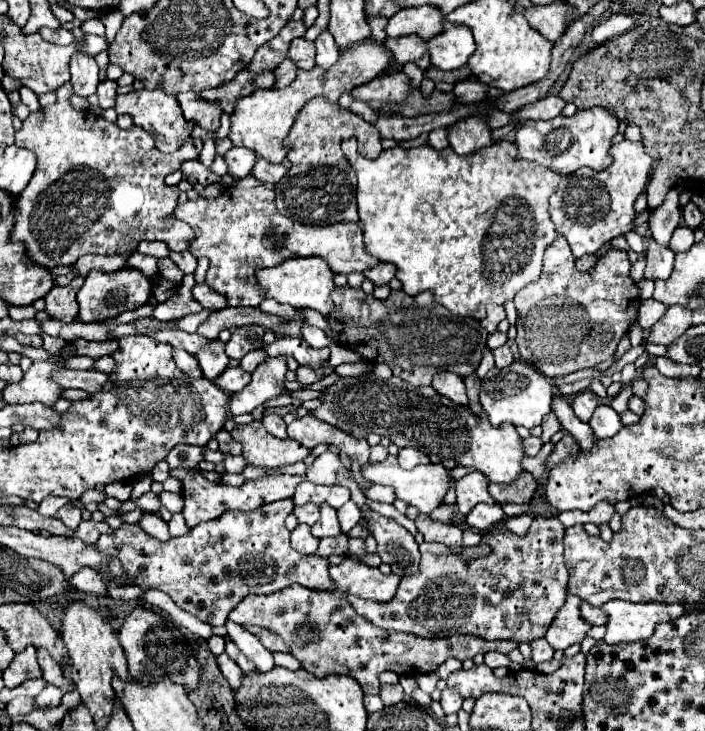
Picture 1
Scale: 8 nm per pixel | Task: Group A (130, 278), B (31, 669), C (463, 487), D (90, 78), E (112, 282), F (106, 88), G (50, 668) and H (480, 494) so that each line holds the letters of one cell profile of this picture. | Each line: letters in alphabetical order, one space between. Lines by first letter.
A E
B
C H
D
F
G

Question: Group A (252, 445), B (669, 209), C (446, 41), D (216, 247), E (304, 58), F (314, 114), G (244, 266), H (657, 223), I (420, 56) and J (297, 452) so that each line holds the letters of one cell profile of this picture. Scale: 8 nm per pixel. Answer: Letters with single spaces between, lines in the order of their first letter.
A J
B H
C
D G
E
F
I

